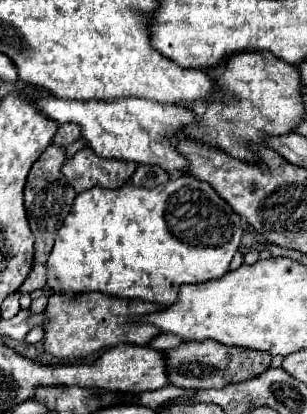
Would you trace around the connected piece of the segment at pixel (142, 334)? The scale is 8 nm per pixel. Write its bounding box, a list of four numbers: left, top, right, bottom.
[44,292,164,358]

